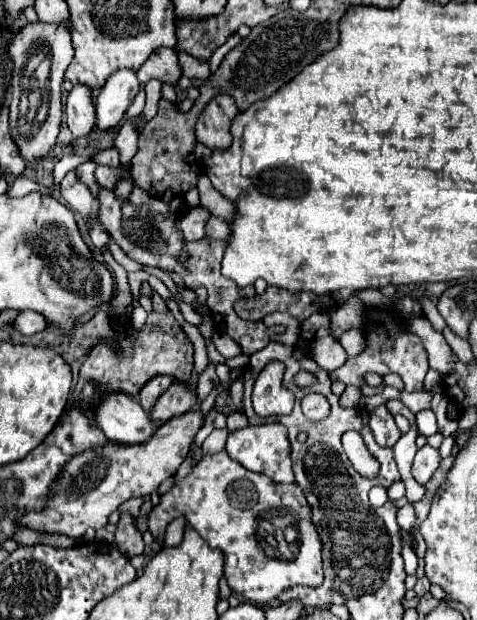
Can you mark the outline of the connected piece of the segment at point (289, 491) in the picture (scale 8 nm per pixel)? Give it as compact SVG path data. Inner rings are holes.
M226 452L202 456L194 470L170 492L162 494L160 504L152 506L152 510L148 512L148 532L154 536L154 544L158 548L164 546L166 526L178 516L184 516L186 522L192 524L192 528L210 544L210 548L220 548L224 552L224 576L228 580L228 586L232 592L236 592L248 602L268 604L296 584L320 586L324 578L320 558L322 542L316 534L312 510L300 486L278 484L264 474L244 470L244 466L234 462Z

